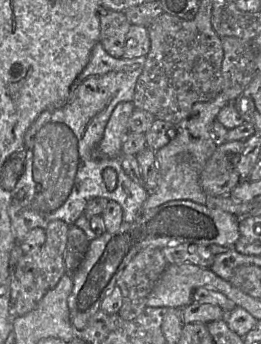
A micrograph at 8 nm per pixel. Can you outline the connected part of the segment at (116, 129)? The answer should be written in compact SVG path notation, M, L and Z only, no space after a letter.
M133 102L119 103L111 113L102 140L95 148L98 158L116 158L122 155L122 144L129 133L128 121L135 106Z

